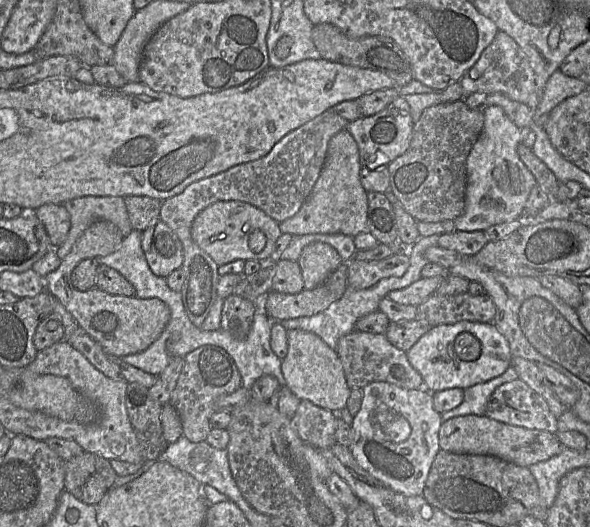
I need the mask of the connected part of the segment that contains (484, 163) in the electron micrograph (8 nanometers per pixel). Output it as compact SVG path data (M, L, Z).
M487 106L483 115L482 132L466 160L465 208L454 220L456 231L484 232L494 225L518 220L532 188L537 185L534 175L517 153L521 143L520 129L500 106Z

